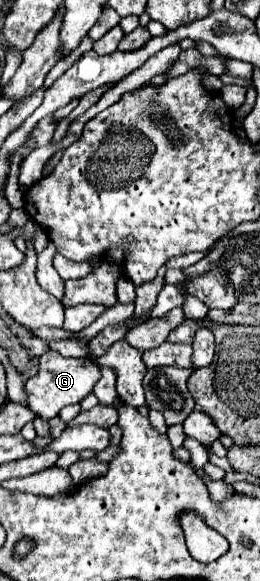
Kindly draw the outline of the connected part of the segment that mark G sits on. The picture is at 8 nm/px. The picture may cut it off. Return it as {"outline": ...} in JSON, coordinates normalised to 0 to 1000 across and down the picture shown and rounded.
{"outline":[[[188,602],[150,616],[150,644],[96,657],[96,671],[112,682],[112,702],[173,723],[212,719],[235,702],[250,702],[265,695],[304,695],[335,678],[350,678],[381,647],[388,647],[381,630],[358,620],[242,616],[227,606]]]}

